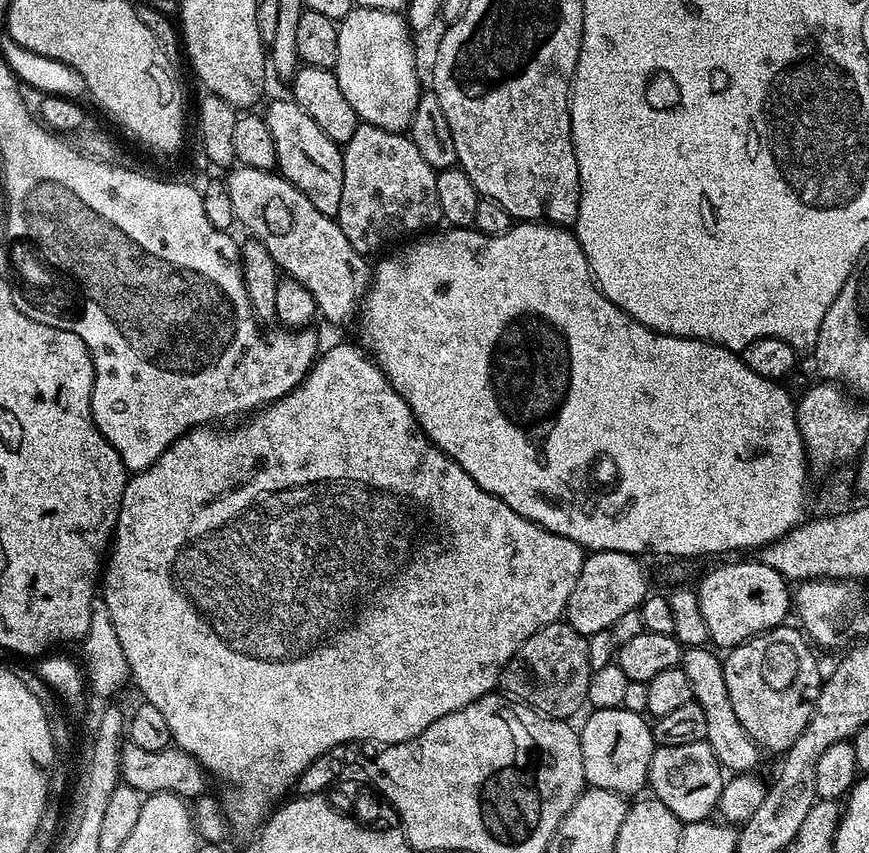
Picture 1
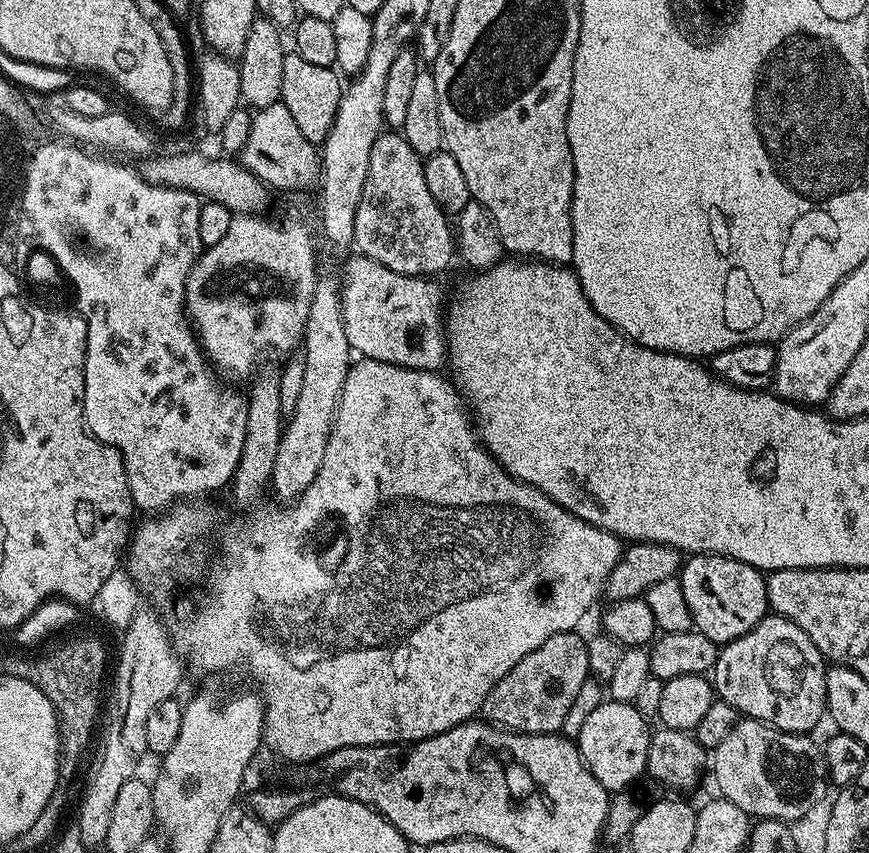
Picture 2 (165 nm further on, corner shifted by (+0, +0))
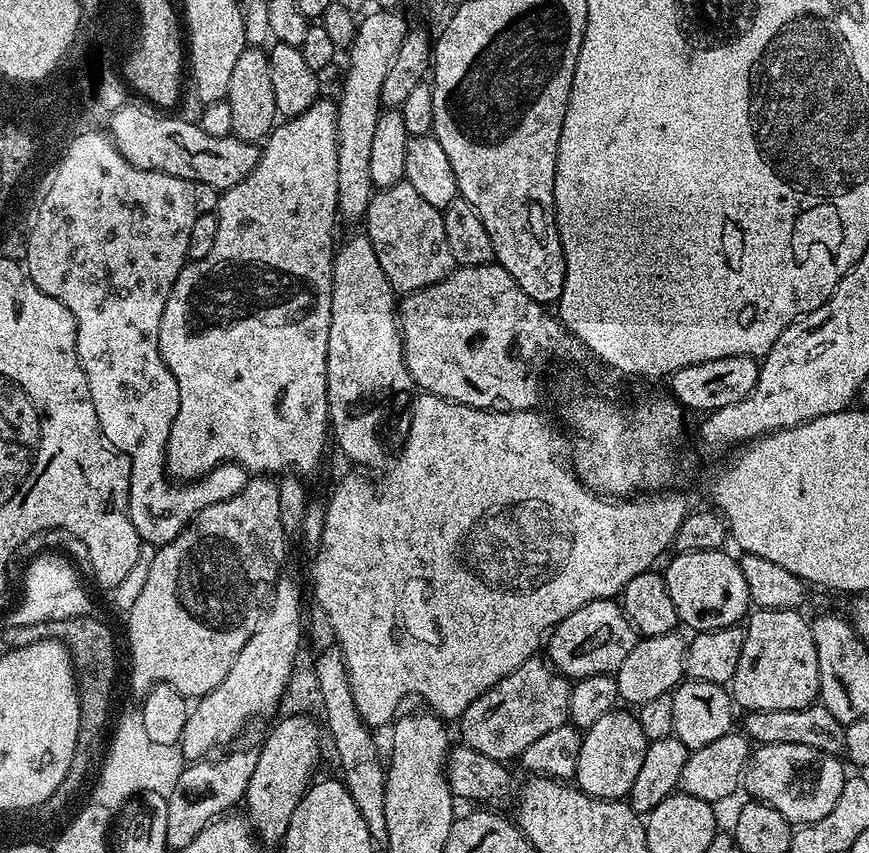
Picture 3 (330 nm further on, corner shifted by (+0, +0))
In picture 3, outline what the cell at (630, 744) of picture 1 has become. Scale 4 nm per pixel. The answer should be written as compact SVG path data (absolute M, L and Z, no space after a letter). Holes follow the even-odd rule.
M613 710L602 714L594 726L584 733L582 750L578 754L578 770L575 787L595 800L624 800L634 786L634 778L638 778L638 769L642 767L642 758L646 758L646 750L650 741L642 734L639 715Z

